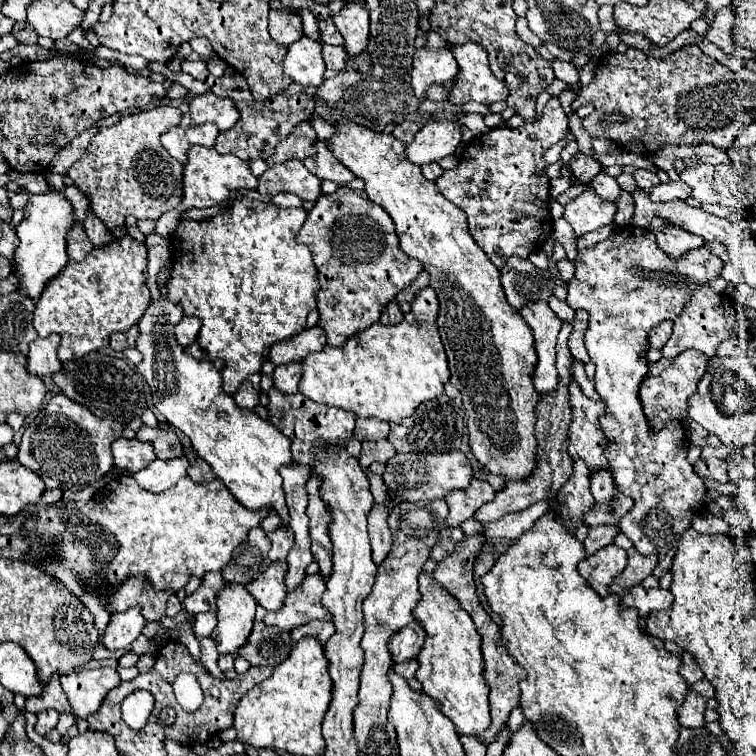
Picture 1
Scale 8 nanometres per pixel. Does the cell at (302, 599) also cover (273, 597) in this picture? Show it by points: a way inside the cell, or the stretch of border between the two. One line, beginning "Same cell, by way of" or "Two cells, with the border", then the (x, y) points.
Two cells, with the border (268, 611), (276, 612), (277, 610), (279, 610), (279, 608), (283, 605), (284, 599), (286, 598), (287, 594)

